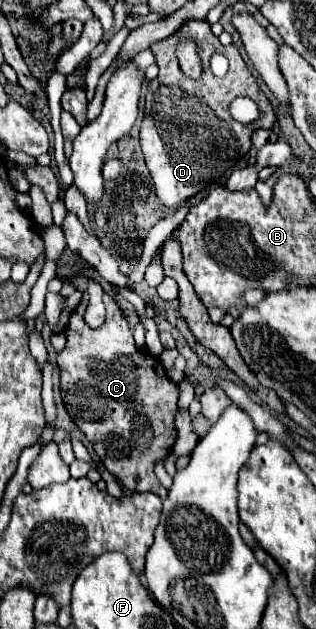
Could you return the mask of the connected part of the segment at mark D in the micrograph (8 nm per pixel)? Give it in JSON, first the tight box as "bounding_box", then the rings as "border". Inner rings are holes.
{"bounding_box":[139,20,277,208],"border":[[[189,20],[183,24],[181,32],[199,44],[199,56],[203,60],[203,76],[199,80],[189,80],[177,68],[177,36],[169,36],[151,46],[155,54],[155,64],[159,66],[159,76],[149,82],[145,94],[145,116],[141,122],[139,142],[147,162],[147,168],[157,186],[157,196],[167,208],[179,208],[185,200],[205,190],[211,184],[221,182],[221,178],[237,166],[233,160],[243,160],[251,150],[251,134],[257,128],[271,128],[277,122],[275,110],[269,98],[263,94],[247,64],[243,62],[237,46],[223,46],[217,36],[213,36],[205,20]],[[213,52],[221,52],[229,58],[229,72],[223,78],[213,76],[209,70],[209,58]],[[239,94],[255,94],[261,116],[253,124],[239,124],[227,112],[233,98]]]}

